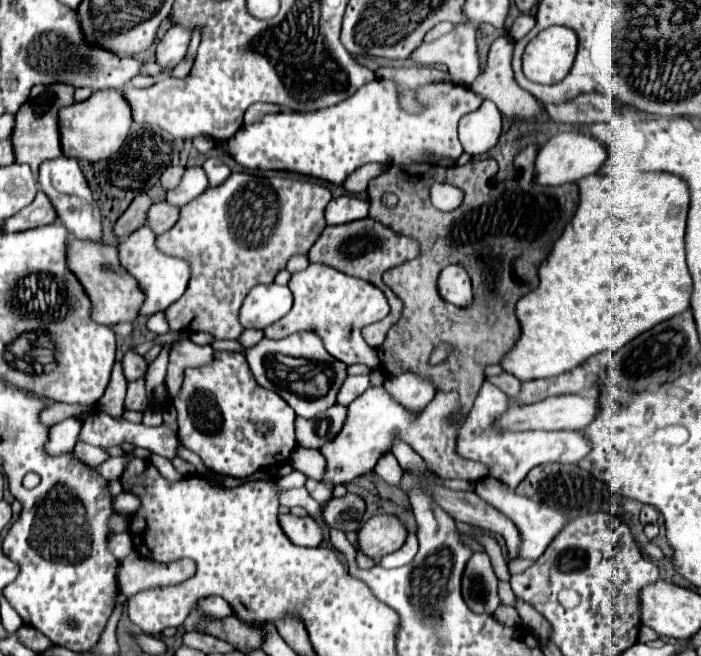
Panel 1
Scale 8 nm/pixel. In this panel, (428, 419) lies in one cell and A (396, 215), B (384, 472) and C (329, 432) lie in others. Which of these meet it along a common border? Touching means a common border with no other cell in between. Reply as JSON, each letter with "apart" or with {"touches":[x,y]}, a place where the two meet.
{"A":{"touches":[459,398]},"B":{"touches":[380,457]},"C":{"touches":[340,430]}}

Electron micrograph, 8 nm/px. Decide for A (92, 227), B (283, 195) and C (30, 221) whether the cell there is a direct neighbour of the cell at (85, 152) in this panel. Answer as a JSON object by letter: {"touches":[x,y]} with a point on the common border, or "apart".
{"A":{"touches":[70,157]},"B":"apart","C":"apart"}

